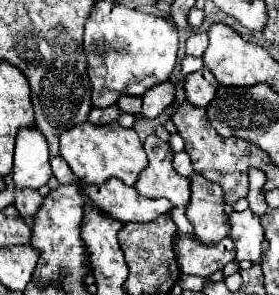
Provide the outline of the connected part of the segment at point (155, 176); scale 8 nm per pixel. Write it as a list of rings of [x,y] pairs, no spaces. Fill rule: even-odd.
[[[151,134],[143,146],[149,164],[139,174],[135,184],[137,192],[145,198],[167,198],[173,206],[187,206],[191,194],[189,178],[183,178],[173,170],[173,150],[169,142],[163,142]]]

